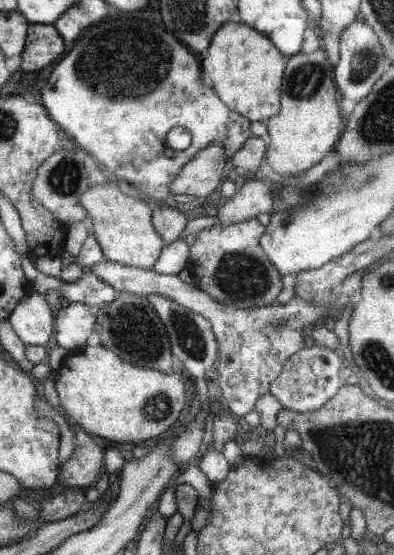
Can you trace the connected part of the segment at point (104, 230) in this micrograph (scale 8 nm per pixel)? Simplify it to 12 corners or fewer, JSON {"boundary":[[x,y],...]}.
{"boundary":[[116,181],[79,203],[103,259],[154,268],[162,238],[150,208]]}

